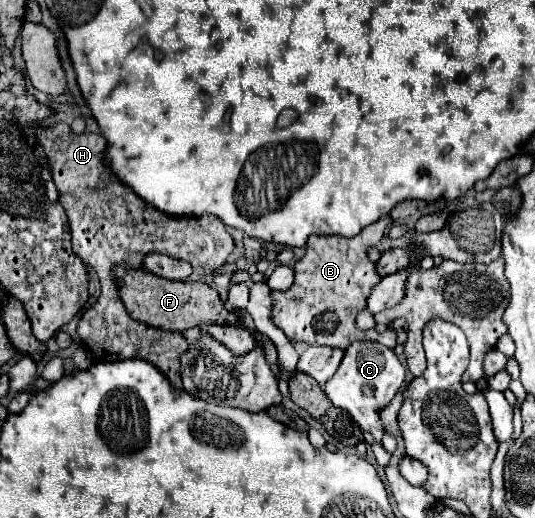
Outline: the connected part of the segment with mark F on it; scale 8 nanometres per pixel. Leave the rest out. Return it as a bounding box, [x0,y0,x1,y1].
[115,268,241,332]

